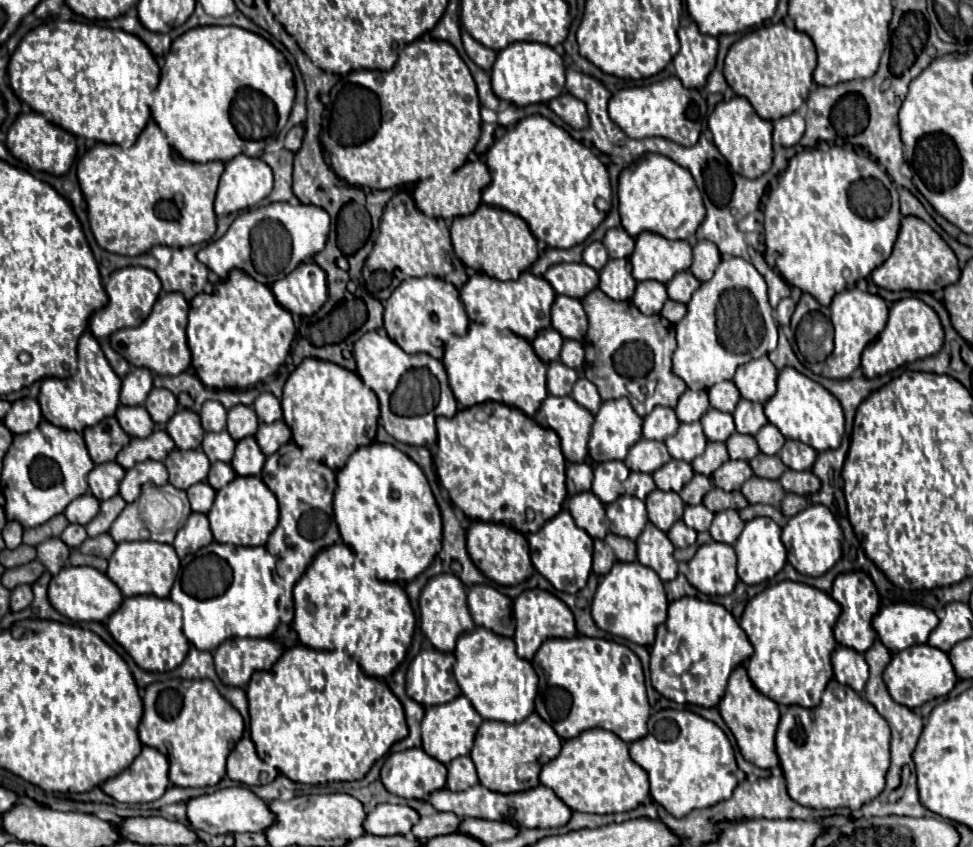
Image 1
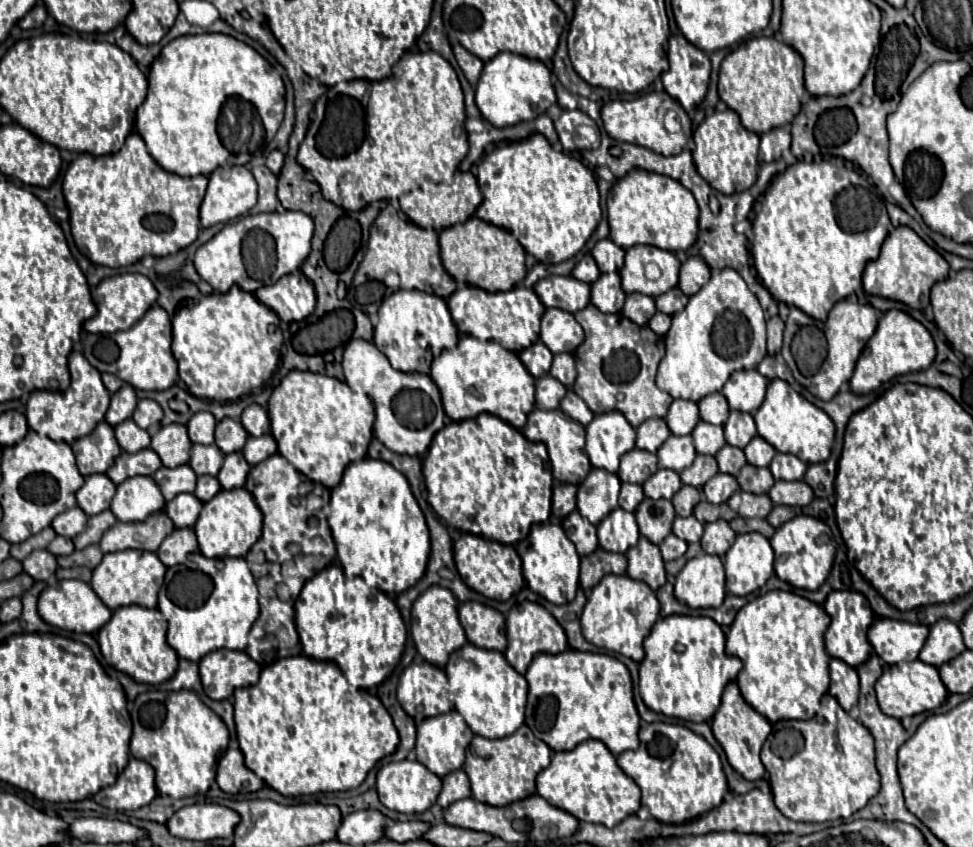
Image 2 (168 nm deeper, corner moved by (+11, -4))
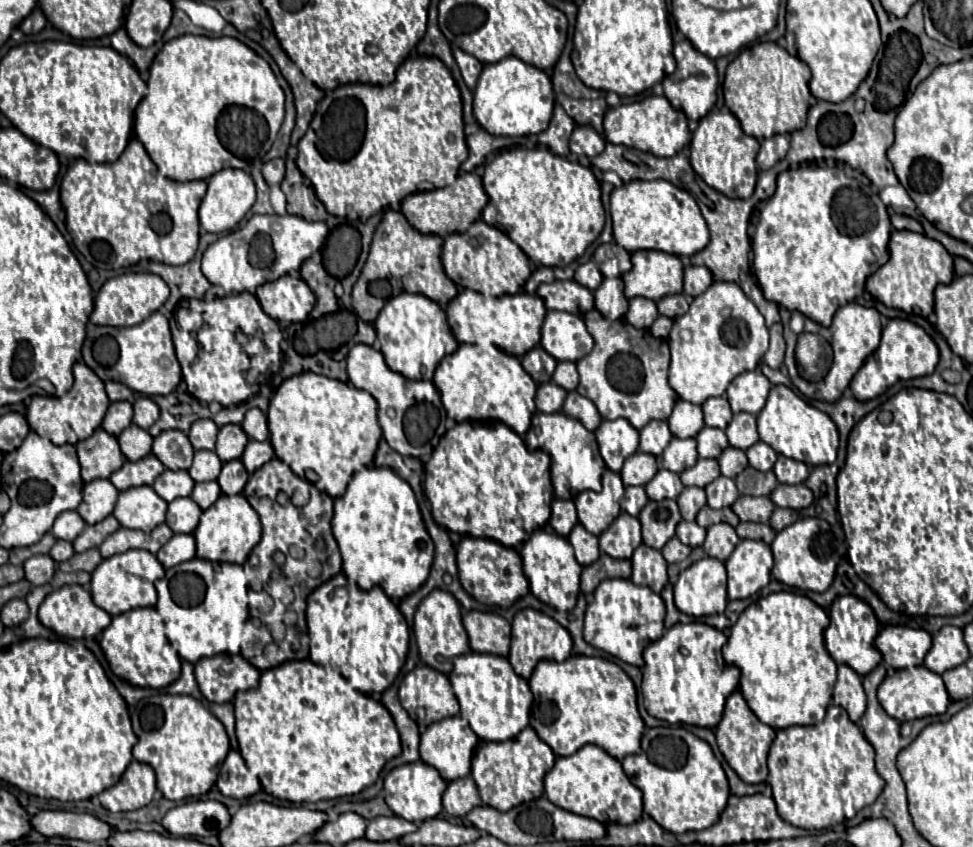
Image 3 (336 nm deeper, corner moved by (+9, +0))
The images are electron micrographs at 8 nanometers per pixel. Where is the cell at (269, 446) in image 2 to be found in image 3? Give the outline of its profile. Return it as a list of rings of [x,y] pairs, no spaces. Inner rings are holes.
[[[249,440],[247,450],[241,456],[241,462],[247,466],[249,472],[255,472],[259,466],[263,466],[265,462],[269,462],[275,456],[275,450],[271,446],[269,440],[265,442],[257,442],[257,440]]]

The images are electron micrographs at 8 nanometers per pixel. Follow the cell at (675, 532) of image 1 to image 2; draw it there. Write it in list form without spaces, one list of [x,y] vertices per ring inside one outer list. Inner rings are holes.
[[[669,534],[669,536],[659,544],[659,548],[661,548],[661,554],[663,554],[663,560],[665,560],[665,562],[677,560],[677,558],[681,558],[681,556],[687,552],[687,544],[685,544],[681,538],[677,538],[675,534]]]

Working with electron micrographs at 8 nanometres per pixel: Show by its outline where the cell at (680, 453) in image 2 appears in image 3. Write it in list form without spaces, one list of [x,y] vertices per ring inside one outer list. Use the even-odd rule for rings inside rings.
[[[673,438],[661,454],[661,466],[671,472],[683,472],[697,462],[695,438]]]

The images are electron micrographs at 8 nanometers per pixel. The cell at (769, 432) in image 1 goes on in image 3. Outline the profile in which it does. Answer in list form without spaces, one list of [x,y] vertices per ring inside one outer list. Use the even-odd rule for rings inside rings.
[[[757,442],[755,446],[751,446],[747,450],[747,458],[749,458],[749,464],[761,472],[767,472],[773,468],[775,460],[777,460],[777,452],[765,444],[765,442]]]

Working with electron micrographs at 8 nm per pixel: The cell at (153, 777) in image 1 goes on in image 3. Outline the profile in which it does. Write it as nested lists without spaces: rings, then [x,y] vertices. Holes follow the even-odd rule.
[[[133,760],[121,780],[99,794],[103,808],[111,812],[127,812],[143,808],[155,794],[155,772],[149,764]]]

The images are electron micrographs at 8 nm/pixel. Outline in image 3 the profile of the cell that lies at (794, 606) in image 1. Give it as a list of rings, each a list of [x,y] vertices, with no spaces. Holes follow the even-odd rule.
[[[773,592],[745,608],[731,628],[723,658],[741,670],[739,690],[753,714],[767,726],[809,726],[823,720],[837,678],[837,664],[823,640],[827,626],[827,612],[807,596]]]

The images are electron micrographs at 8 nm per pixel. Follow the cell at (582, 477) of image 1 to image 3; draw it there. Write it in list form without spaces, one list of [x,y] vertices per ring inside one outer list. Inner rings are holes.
[[[555,498],[551,504],[551,520],[549,520],[551,528],[557,534],[567,536],[571,532],[571,526],[575,526],[575,522],[577,522],[577,510],[573,500]]]

